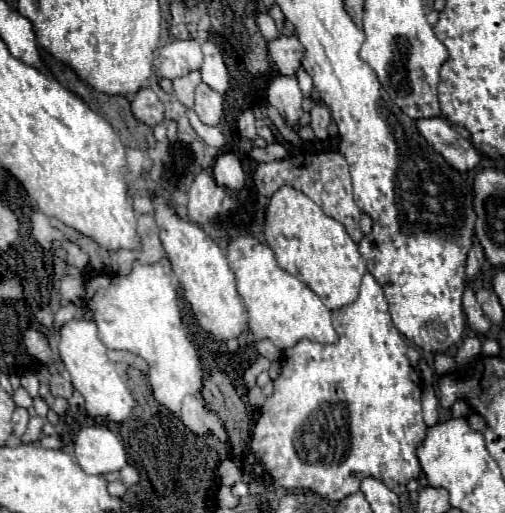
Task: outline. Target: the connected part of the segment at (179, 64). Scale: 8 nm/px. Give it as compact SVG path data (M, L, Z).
M173 40L159 50L159 74L163 78L179 78L203 64L201 44L197 40Z

